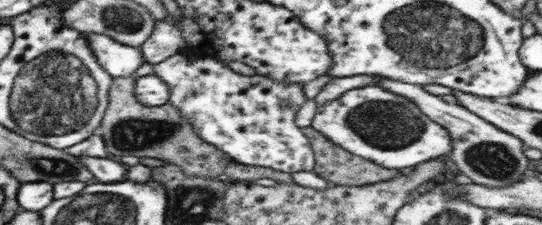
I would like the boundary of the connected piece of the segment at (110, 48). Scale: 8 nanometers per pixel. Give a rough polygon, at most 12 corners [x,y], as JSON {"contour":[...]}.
{"contour":[[84,33],[99,65],[112,78],[134,76],[141,48],[101,33]]}

